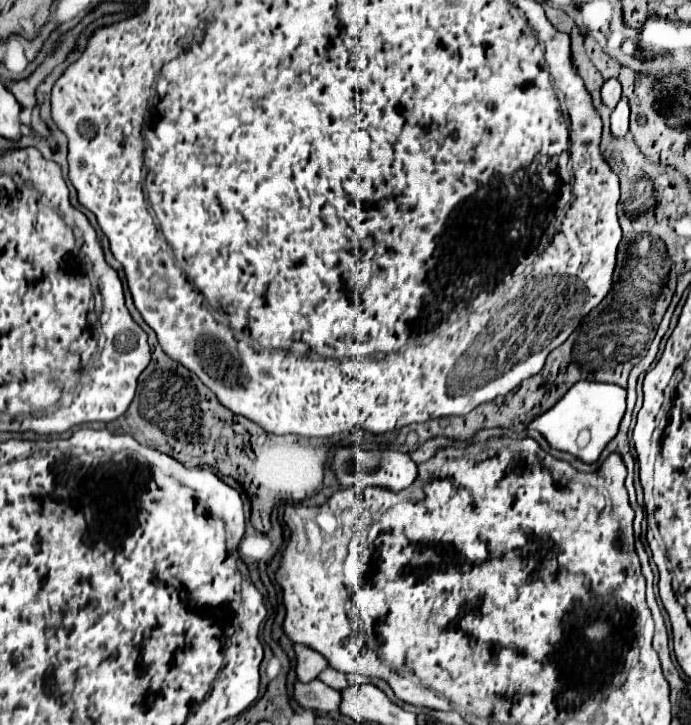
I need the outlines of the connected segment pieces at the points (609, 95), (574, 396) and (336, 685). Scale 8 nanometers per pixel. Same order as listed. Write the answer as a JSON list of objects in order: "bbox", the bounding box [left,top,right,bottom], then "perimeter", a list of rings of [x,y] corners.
[{"bbox":[601,79,621,107],"perimeter":[[[607,79],[601,89],[601,97],[607,107],[615,107],[615,103],[621,99],[621,83],[617,79]]]},{"bbox":[529,381,625,463],"perimeter":[[[577,381],[549,411],[541,413],[529,423],[529,429],[537,429],[553,449],[567,451],[585,463],[599,459],[605,445],[617,435],[619,423],[625,413],[625,389],[613,383]]]},{"bbox":[319,667,349,691],"perimeter":[[[331,667],[323,669],[323,671],[321,671],[321,675],[319,675],[319,679],[321,679],[325,685],[329,685],[329,687],[333,687],[333,689],[337,689],[337,691],[341,691],[341,689],[349,687],[349,681],[347,681],[345,673],[339,673],[339,671],[331,669]]]}]

